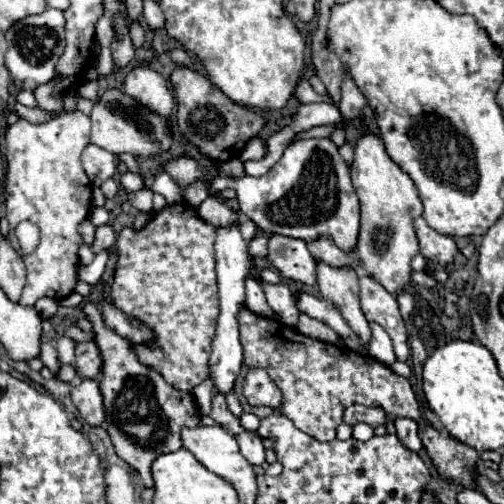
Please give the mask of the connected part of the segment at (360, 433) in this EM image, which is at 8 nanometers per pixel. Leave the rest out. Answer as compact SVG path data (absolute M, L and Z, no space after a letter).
M356 423L354 425L354 433L352 433L358 441L368 441L374 435L374 429L368 423Z

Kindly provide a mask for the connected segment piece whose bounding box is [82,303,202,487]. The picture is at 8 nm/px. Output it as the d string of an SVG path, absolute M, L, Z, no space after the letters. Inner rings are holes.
M88 303L82 307L82 311L86 319L92 323L92 329L96 331L96 343L104 359L102 377L100 377L100 389L106 407L104 427L110 433L116 453L140 473L142 483L146 487L154 487L152 473L150 473L154 459L160 457L162 453L178 451L182 447L180 429L198 427L202 415L190 393L182 393L174 389L164 381L164 377L156 369L142 365L136 359L132 343L104 325L100 317L102 313L96 305Z

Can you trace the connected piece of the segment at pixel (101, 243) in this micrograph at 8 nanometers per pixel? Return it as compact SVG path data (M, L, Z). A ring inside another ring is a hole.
M102 225L102 227L96 229L96 239L92 243L92 251L94 253L100 253L106 247L112 247L114 241L116 241L116 233L114 233L112 225Z

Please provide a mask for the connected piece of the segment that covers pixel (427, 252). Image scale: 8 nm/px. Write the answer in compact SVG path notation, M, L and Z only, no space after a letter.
M416 217L414 219L414 227L416 227L416 235L420 241L420 253L434 265L446 267L448 263L452 263L458 247L454 243L452 237L442 235L438 231L434 231L432 227L428 227L428 223L424 221L424 217Z

